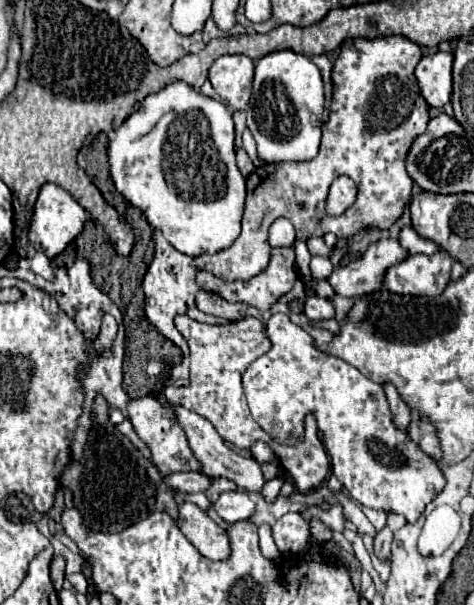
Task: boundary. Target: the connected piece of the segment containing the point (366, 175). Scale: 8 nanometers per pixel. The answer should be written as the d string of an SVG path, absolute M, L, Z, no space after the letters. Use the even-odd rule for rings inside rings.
M403 36L343 42L333 62L333 100L329 120L321 130L319 154L311 158L311 162L277 162L255 168L247 178L241 236L227 250L197 256L195 270L207 270L229 282L257 276L267 268L271 258L267 230L279 216L293 222L297 238L303 242L327 232L333 232L337 238L351 238L365 228L391 228L393 222L403 216L413 190L413 182L405 170L407 152L429 122L429 106L413 74L419 60L421 48ZM343 174L357 184L357 200L345 214L329 218L325 214L327 192L331 182Z

